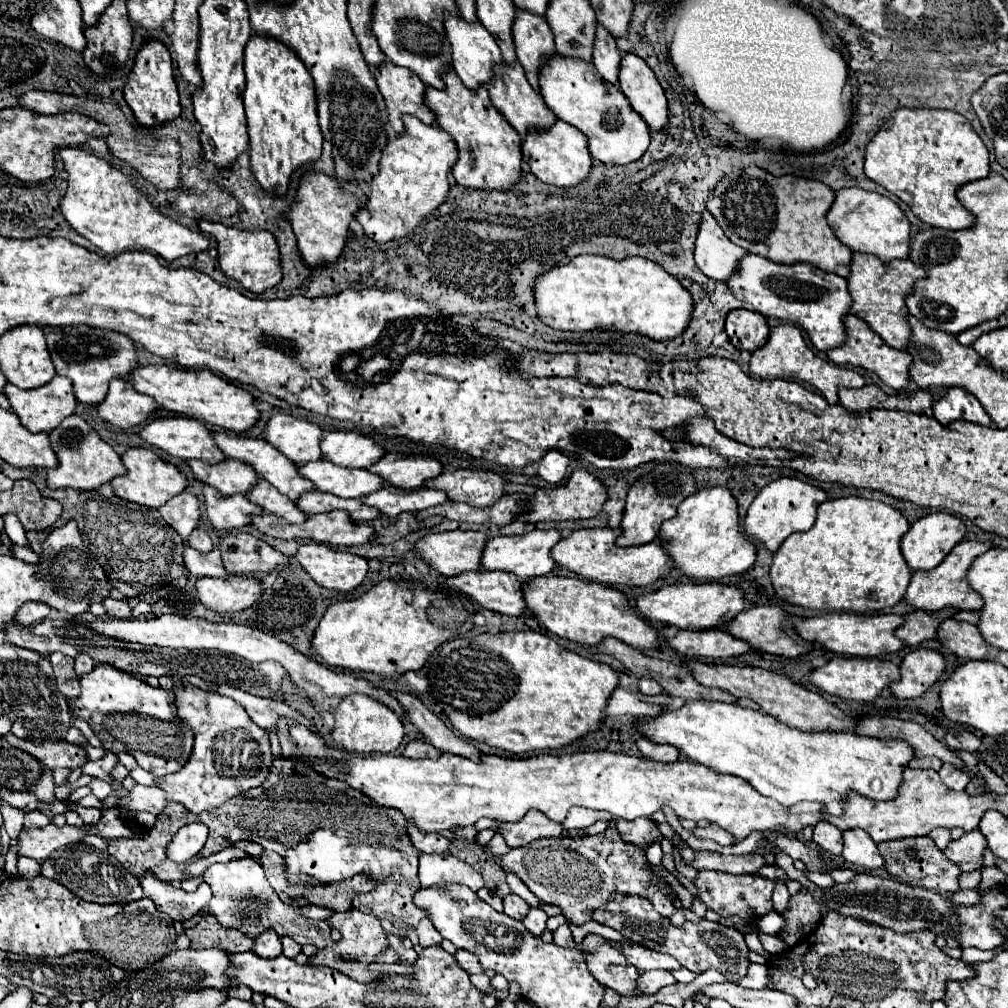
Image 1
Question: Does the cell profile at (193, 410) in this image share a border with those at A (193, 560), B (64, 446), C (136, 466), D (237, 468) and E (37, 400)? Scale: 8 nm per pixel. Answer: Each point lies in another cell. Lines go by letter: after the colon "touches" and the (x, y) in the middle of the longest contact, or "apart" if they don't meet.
A: apart
B: apart
C: apart
D: apart
E: apart

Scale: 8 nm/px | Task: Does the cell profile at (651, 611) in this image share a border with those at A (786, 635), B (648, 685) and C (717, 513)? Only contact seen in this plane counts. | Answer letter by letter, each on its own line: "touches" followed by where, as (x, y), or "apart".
A: touches (735, 616)
B: apart
C: touches (714, 580)

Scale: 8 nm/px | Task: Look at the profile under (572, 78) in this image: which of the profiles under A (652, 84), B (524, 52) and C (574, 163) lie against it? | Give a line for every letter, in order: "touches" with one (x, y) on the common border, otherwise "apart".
A: touches (632, 106)
B: touches (540, 69)
C: touches (580, 132)

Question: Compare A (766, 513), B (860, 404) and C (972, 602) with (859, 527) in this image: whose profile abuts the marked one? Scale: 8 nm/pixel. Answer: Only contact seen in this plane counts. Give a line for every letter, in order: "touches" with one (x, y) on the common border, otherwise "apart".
A: touches (803, 530)
B: apart
C: touches (907, 586)

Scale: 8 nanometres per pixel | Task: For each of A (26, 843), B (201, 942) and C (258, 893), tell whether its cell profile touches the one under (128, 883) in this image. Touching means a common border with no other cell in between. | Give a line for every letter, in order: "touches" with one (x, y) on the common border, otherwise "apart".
A: touches (59, 848)
B: apart
C: apart

